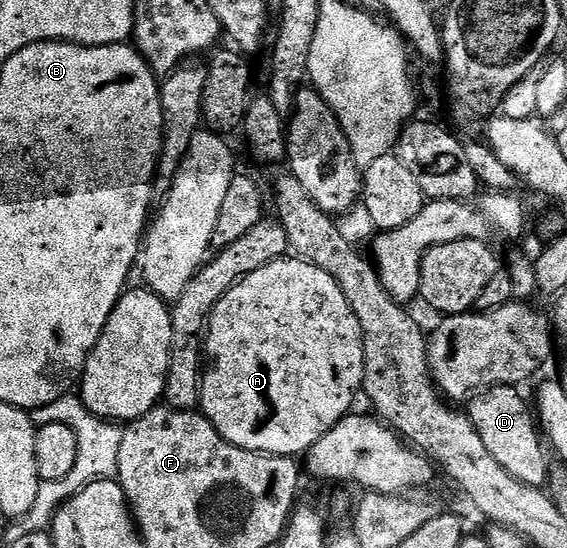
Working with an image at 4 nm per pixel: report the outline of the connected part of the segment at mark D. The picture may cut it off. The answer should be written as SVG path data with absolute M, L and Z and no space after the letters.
M491 385L483 388L469 398L468 416L496 463L500 463L516 479L542 487L547 484L548 474L551 472L550 465L546 462L547 450L531 406L529 409L525 399L517 392L519 390L512 385Z

